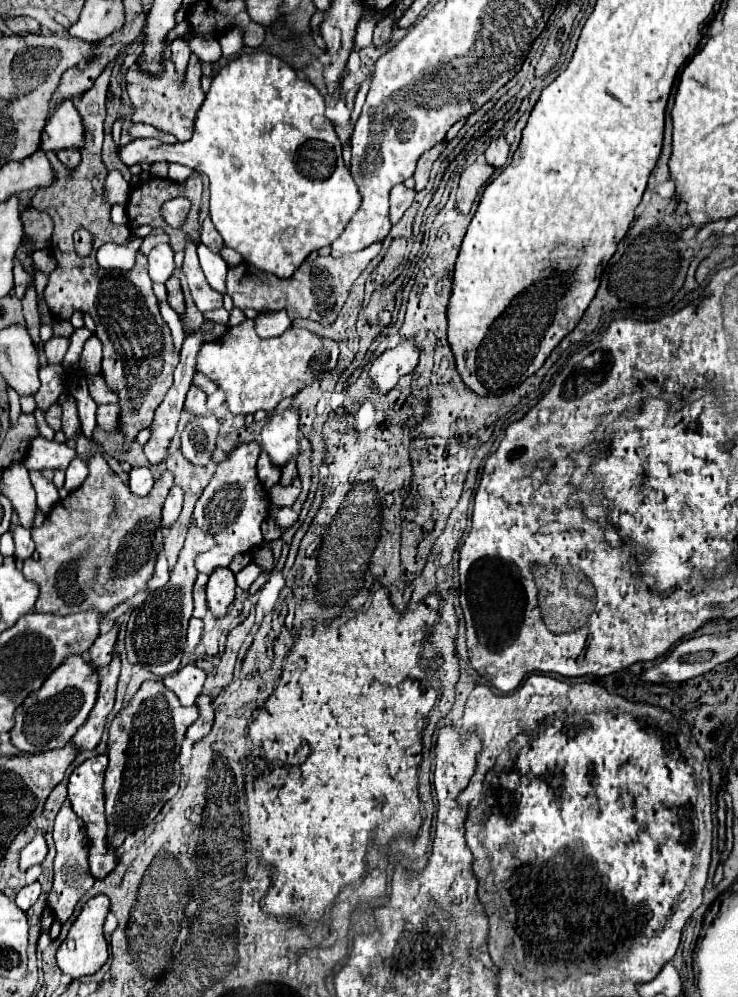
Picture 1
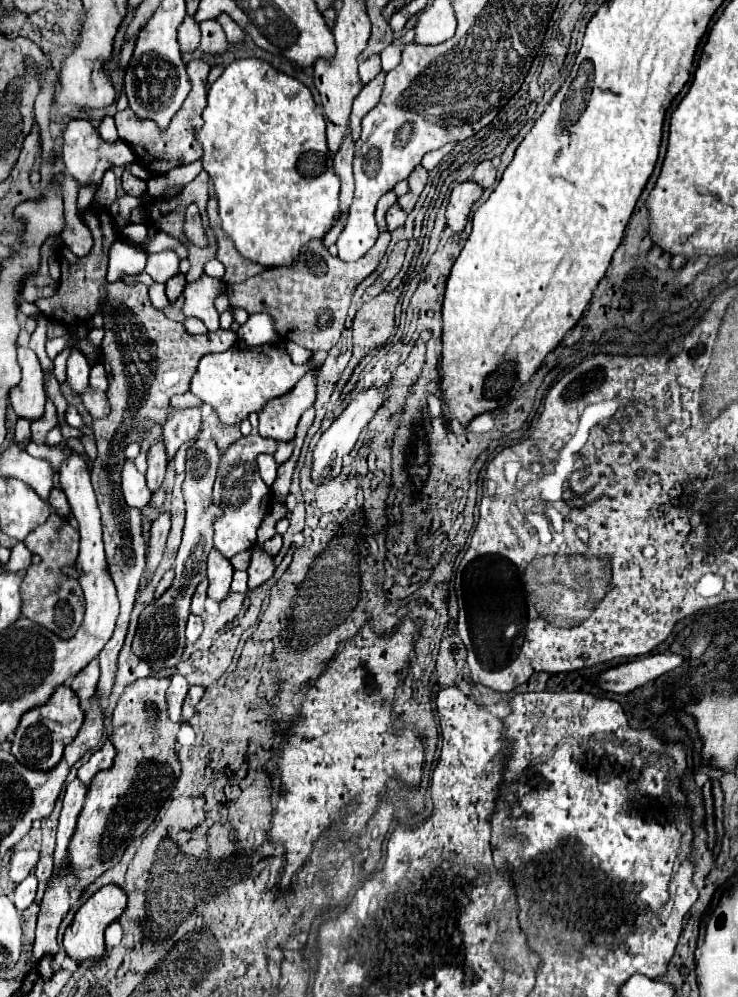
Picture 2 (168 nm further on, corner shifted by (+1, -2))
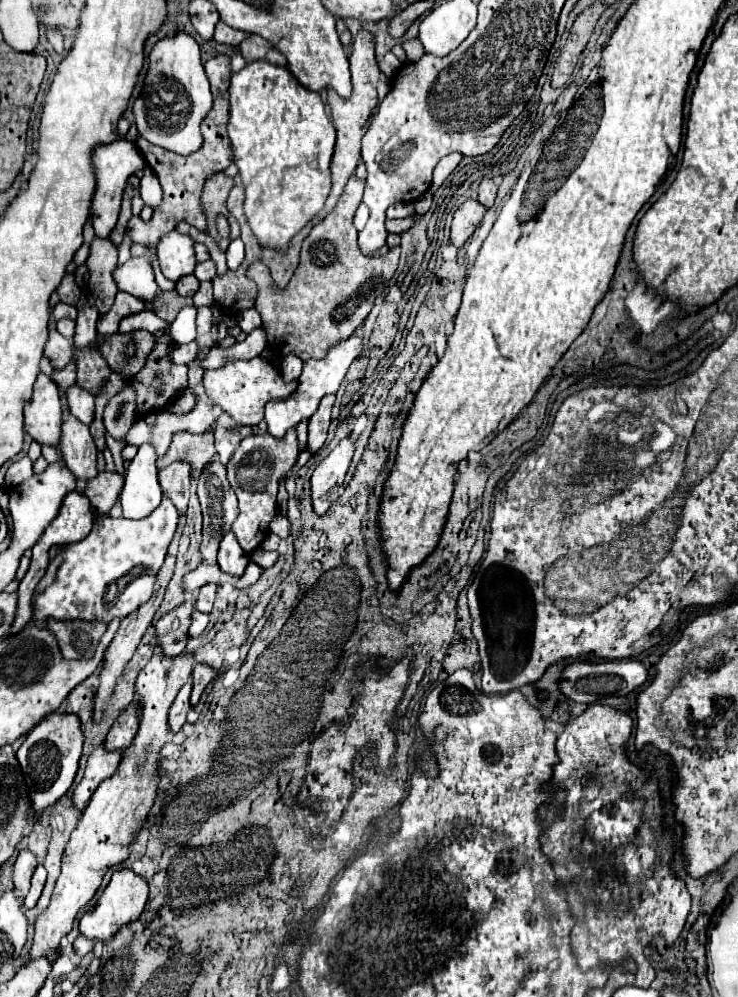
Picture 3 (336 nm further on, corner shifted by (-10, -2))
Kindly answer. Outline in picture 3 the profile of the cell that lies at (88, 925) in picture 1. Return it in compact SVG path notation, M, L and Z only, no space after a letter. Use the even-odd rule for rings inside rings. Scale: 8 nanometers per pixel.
M129 869L115 871L103 895L99 897L97 905L81 917L79 931L83 937L93 939L93 941L109 941L123 925L139 919L139 915L143 913L145 901L147 901L147 881Z

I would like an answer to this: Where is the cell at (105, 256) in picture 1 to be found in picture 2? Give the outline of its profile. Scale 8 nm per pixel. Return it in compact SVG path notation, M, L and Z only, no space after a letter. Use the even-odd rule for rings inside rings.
M118 239L110 247L110 263L108 263L108 277L112 283L120 281L120 275L136 275L144 271L146 263L146 253L140 251L138 247L126 243L124 239Z

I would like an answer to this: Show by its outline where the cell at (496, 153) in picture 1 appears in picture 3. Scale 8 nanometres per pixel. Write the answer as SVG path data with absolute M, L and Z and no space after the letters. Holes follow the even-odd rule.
M483 179L481 185L479 185L479 201L485 205L485 207L491 207L493 201L495 201L495 195L497 195L497 185L493 179Z

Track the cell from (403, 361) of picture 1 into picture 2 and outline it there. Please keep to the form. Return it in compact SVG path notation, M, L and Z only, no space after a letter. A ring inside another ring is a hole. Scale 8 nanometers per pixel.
M370 387L370 389L360 391L360 393L350 401L350 405L342 411L342 415L332 423L332 427L328 427L328 429L322 433L320 441L318 441L316 447L314 447L314 455L312 455L310 479L312 479L314 485L322 485L326 479L334 479L334 477L340 473L340 469L342 469L342 457L348 455L348 453L354 449L362 427L368 425L368 421L374 417L374 413L376 413L378 407L384 403L384 399L386 399L386 391L380 391L380 389L376 389L376 387Z

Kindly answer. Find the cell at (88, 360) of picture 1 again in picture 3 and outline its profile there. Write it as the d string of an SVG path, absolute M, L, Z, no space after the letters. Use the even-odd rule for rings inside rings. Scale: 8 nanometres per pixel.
M143 310L142 312L124 318L119 325L119 333L130 333L135 330L147 330L154 333L165 329L167 323L158 317L153 311Z

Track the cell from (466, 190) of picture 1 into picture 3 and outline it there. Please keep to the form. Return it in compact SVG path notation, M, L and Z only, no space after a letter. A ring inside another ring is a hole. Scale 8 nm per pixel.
M467 199L453 215L451 243L455 247L461 247L471 237L475 227L481 223L485 213L487 213L487 209L483 207L483 203L477 203L477 199Z

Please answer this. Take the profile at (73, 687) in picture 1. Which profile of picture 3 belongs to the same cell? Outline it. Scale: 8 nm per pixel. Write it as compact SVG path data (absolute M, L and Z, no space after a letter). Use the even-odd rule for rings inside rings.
M51 713L27 733L25 743L17 751L17 761L29 785L33 811L37 813L45 811L61 795L69 791L69 787L73 785L75 773L79 769L81 747L83 747L83 729L81 729L79 717L73 713Z

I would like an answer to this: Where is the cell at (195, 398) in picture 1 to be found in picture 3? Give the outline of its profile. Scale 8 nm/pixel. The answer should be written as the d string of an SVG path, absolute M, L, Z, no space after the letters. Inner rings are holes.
M185 461L171 463L159 471L159 483L163 493L173 501L179 513L185 513L189 501L189 483L191 483L191 467Z

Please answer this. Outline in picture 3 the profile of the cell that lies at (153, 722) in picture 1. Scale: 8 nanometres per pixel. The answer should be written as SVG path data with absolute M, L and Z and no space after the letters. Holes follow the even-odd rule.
M159 649L151 657L151 661L141 669L135 681L137 701L141 703L139 711L139 731L133 739L133 747L125 749L125 755L113 777L105 779L97 791L93 793L87 809L83 811L75 831L63 853L61 875L55 883L53 897L49 907L35 921L35 937L31 945L31 959L49 955L53 957L61 937L65 937L75 921L79 909L83 909L99 889L103 875L109 867L123 863L129 857L129 847L135 841L139 829L147 823L151 807L157 799L159 791L159 751L165 741L173 737L169 731L167 715L177 691L183 683L191 679L193 671L193 655L179 655L177 659L167 659Z

